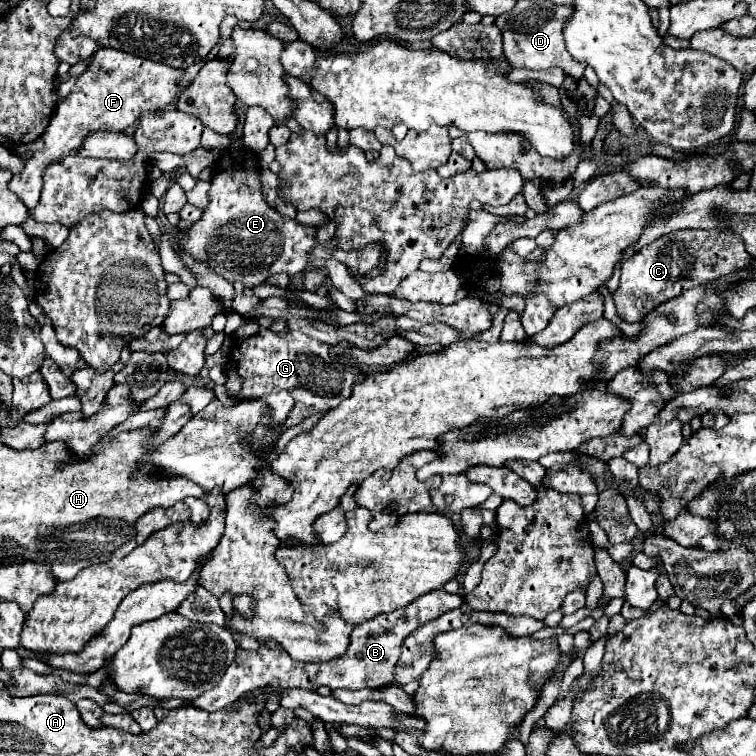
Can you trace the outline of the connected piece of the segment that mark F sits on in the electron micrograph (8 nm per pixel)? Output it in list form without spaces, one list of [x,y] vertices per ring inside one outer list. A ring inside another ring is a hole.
[[[101,48],[93,56],[93,64],[79,76],[73,92],[57,106],[51,124],[43,134],[45,146],[33,152],[25,160],[25,170],[17,172],[9,182],[9,190],[13,190],[21,202],[29,210],[33,210],[39,202],[41,194],[41,178],[43,170],[63,156],[69,156],[77,148],[81,148],[83,140],[97,130],[123,130],[137,122],[141,116],[151,112],[165,110],[175,92],[177,92],[177,76],[185,70],[169,70],[169,66],[145,58],[137,58],[133,54],[125,54],[121,50]]]

